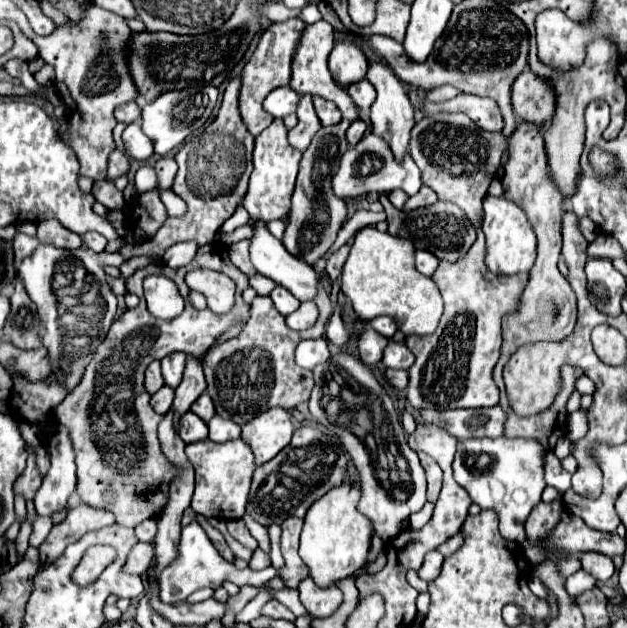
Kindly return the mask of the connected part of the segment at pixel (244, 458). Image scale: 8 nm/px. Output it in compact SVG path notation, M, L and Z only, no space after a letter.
M210 439L186 445L186 455L196 469L196 491L192 497L192 509L204 517L216 519L240 519L248 501L248 487L252 483L252 471L256 469L254 455L242 439L228 443L214 443Z

